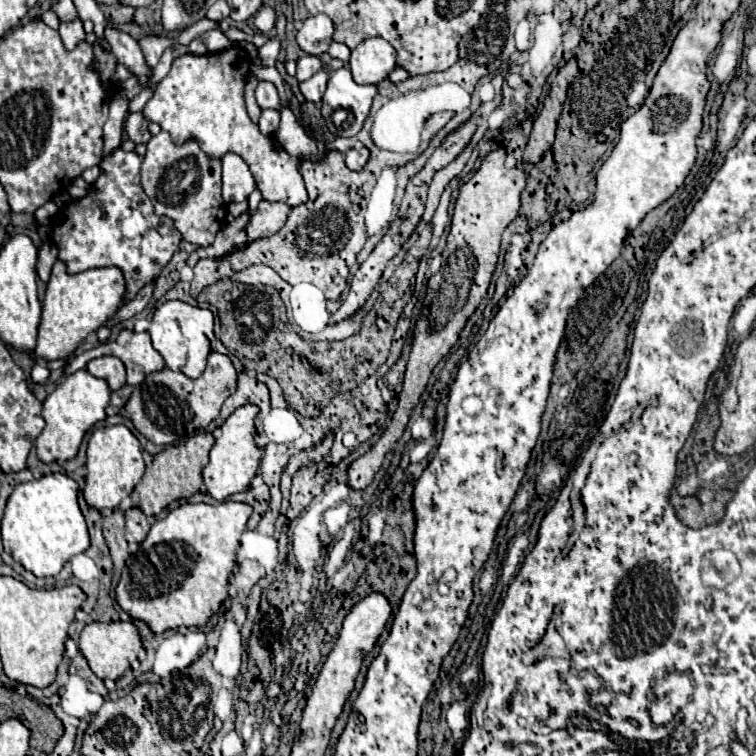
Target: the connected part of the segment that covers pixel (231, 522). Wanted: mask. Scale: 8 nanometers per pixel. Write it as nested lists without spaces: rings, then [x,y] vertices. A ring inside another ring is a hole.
[[[184,502],[170,510],[166,518],[156,520],[146,540],[140,544],[142,556],[132,556],[128,560],[128,574],[122,574],[116,586],[116,602],[120,608],[130,618],[146,622],[154,634],[162,634],[164,630],[180,626],[204,626],[228,596],[228,576],[232,574],[240,536],[246,530],[246,520],[250,514],[252,508],[240,502],[220,502],[216,506]]]

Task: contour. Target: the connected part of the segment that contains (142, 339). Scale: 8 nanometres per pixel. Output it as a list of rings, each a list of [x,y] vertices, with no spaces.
[[[122,330],[114,342],[98,344],[96,348],[78,354],[72,362],[68,362],[68,366],[64,368],[64,374],[54,384],[58,386],[66,376],[84,368],[92,358],[98,358],[98,356],[120,358],[126,366],[126,372],[128,372],[128,384],[140,384],[146,378],[146,374],[164,368],[164,358],[152,346],[148,332]]]

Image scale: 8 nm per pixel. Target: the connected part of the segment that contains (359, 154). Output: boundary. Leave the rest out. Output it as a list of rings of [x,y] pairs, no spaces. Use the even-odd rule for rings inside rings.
[[[358,144],[358,146],[354,146],[352,150],[348,150],[346,154],[344,154],[344,160],[346,160],[346,166],[350,168],[350,170],[362,170],[362,166],[366,164],[366,160],[368,160],[368,148],[366,146],[362,146],[362,144]]]

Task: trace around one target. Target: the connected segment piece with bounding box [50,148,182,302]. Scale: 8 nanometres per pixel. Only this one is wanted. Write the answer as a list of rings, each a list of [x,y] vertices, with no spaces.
[[[114,148],[102,158],[100,176],[90,186],[88,194],[80,200],[72,200],[50,226],[50,238],[58,248],[58,260],[66,264],[68,274],[108,266],[122,270],[126,280],[124,302],[130,302],[144,284],[152,282],[162,272],[182,238],[172,220],[154,212],[152,200],[142,190],[142,160],[144,158],[136,152]]]

